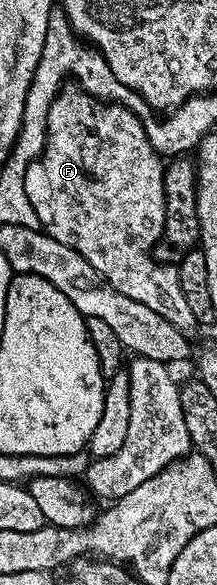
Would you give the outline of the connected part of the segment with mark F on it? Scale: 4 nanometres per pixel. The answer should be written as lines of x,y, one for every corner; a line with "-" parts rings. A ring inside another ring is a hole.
69,83
57,92
57,97
47,111
45,146
40,157
31,162
25,172
27,199
31,203
31,207
35,207
38,226
51,239
59,239
59,243
63,243
67,247
74,249
79,255
83,255
83,259
87,259
87,263
91,263
94,271
100,277
104,277
111,287
115,287
115,291
123,291
123,295
131,295
131,299
136,299
137,302
145,304
146,307
151,307
151,311
157,312
158,315
163,315
163,319
167,319
167,323
171,323
179,330
190,331
189,329
198,328
199,322
195,319
195,315
191,315
191,306
187,304
187,299
183,296
183,287
179,287
177,266
161,265
153,258
153,249
157,246
158,239
161,238
163,223
165,222
166,162
164,160
161,161
162,154
150,140
145,130
146,122
144,120
140,121
131,110
124,109
121,105
104,105
103,102
96,101
85,89
88,88
82,87
77,83

